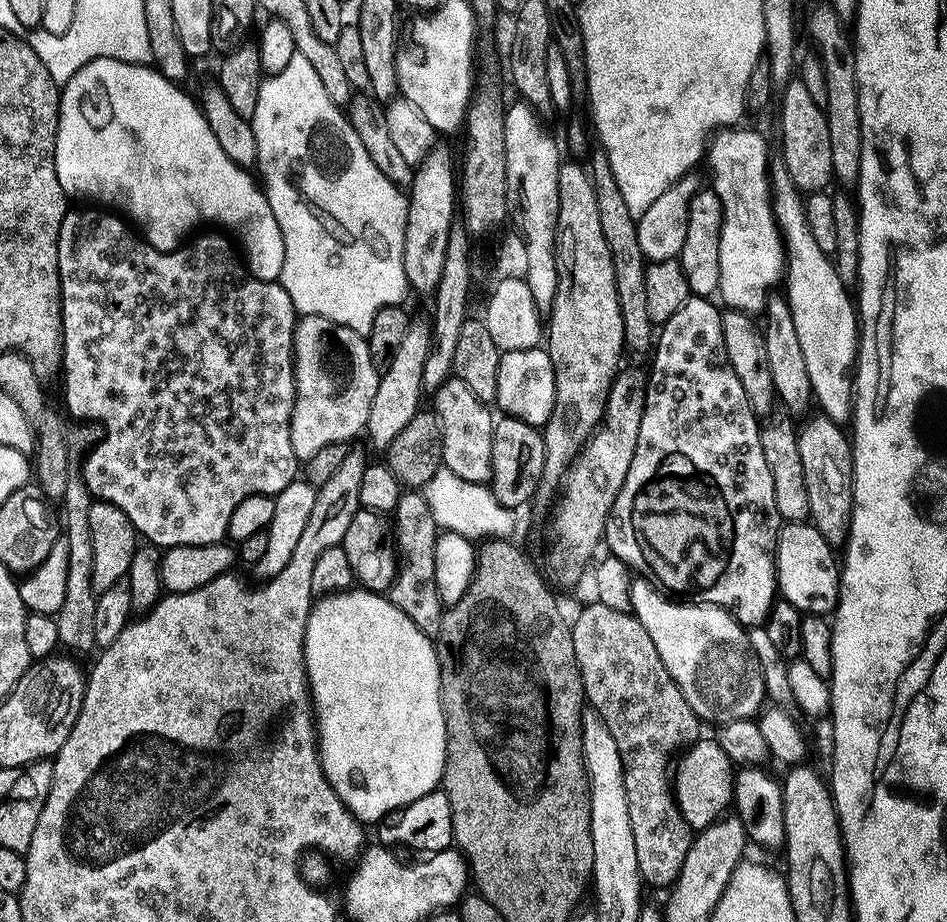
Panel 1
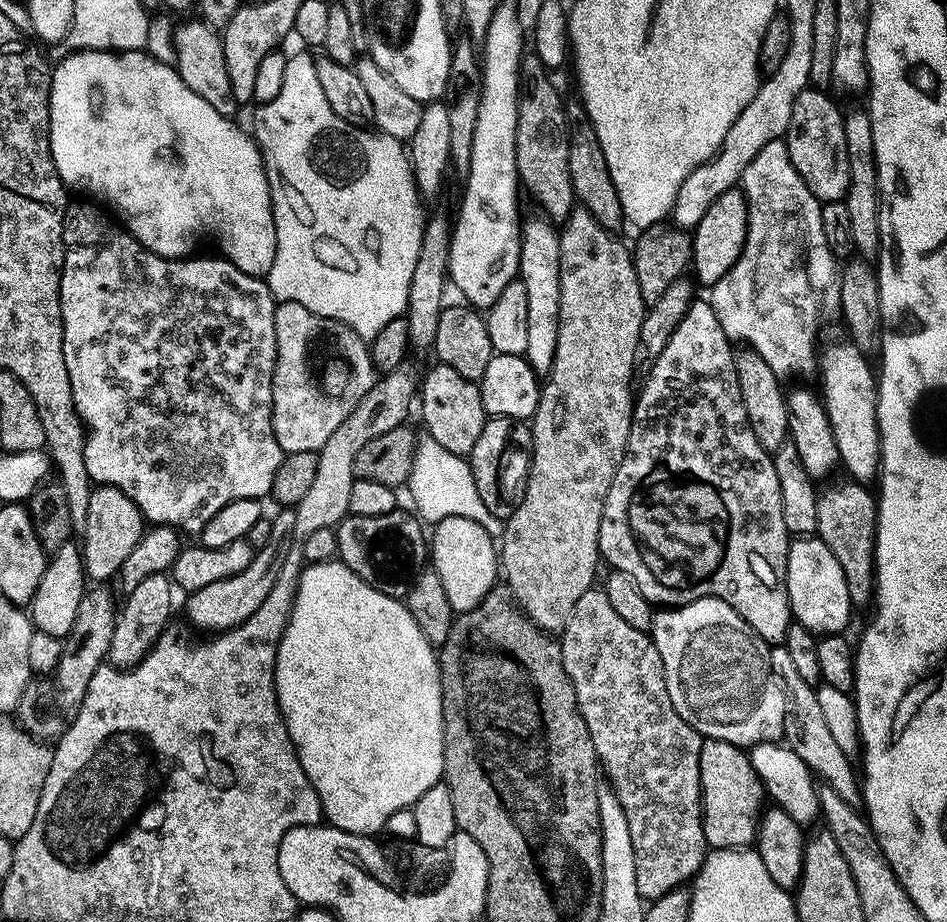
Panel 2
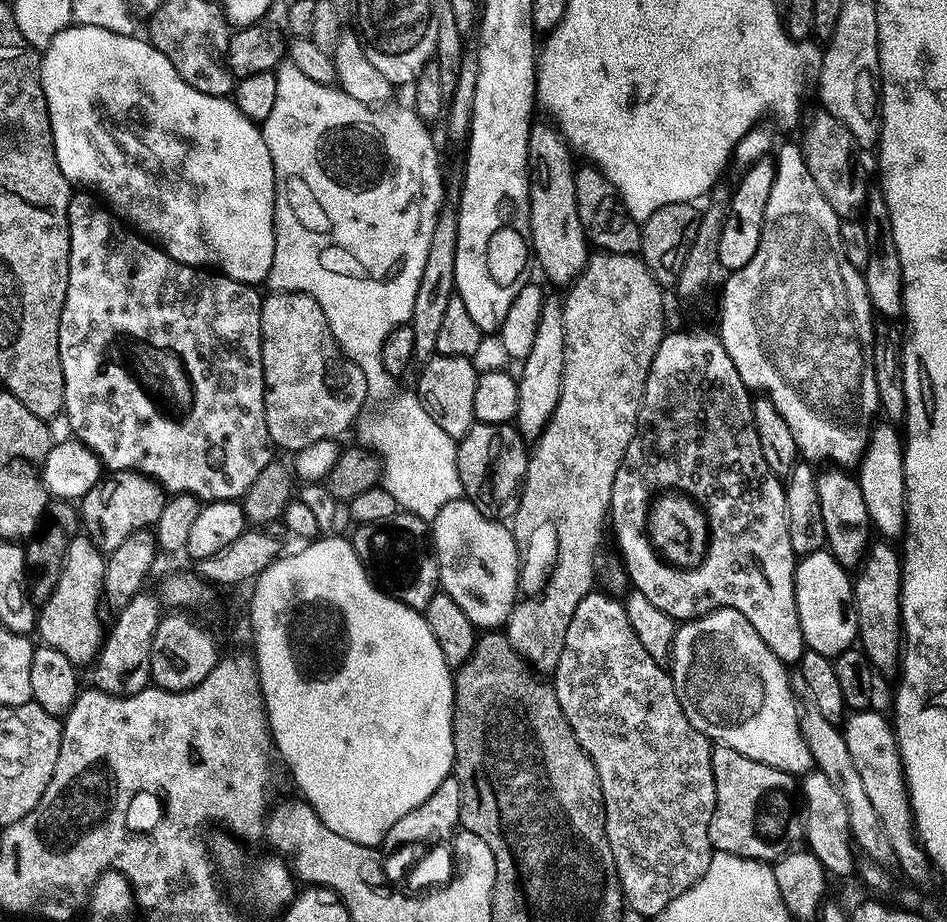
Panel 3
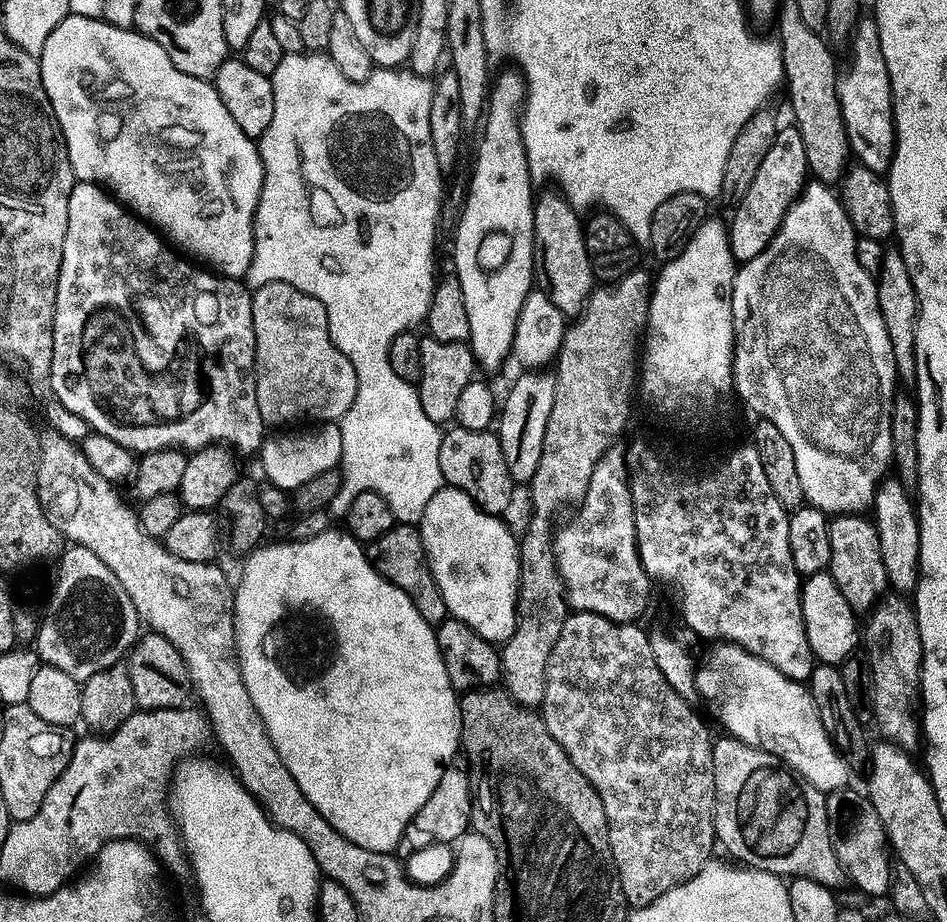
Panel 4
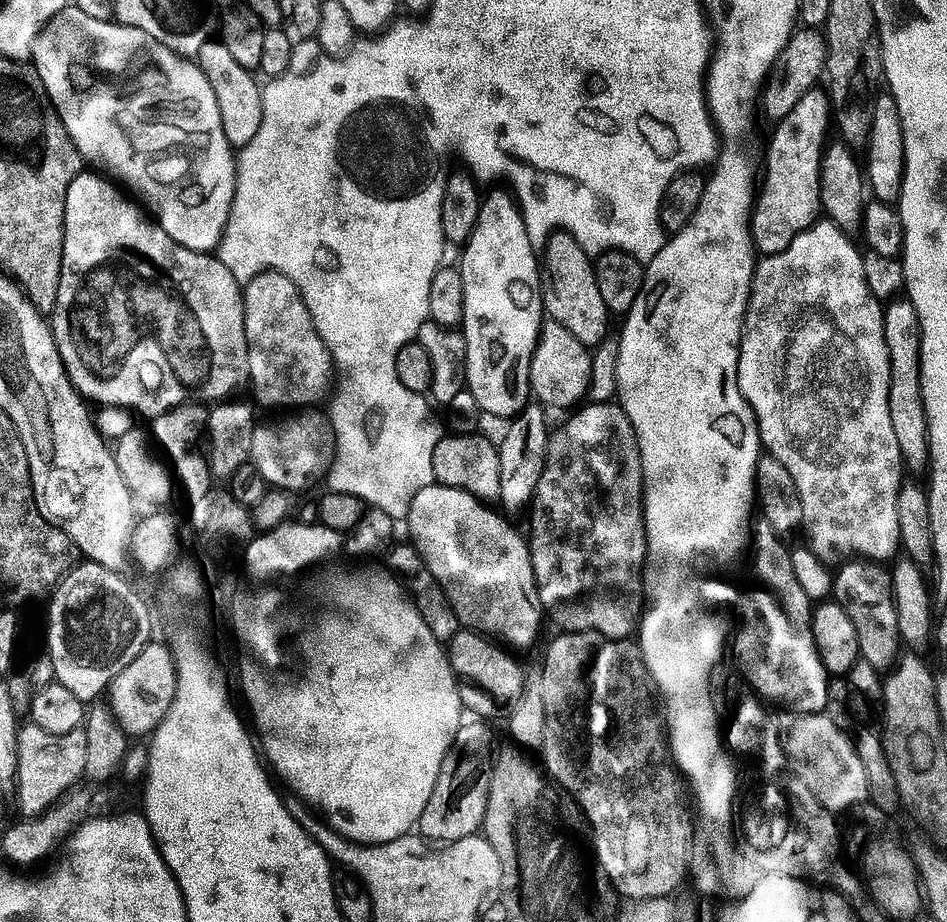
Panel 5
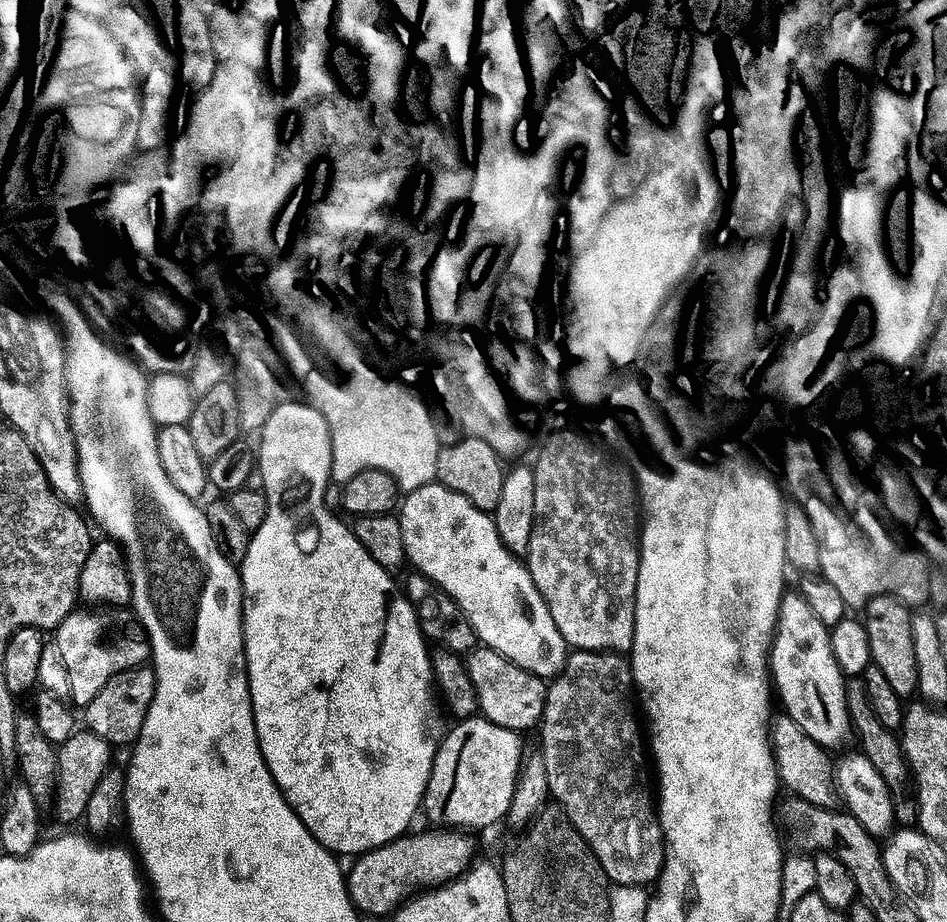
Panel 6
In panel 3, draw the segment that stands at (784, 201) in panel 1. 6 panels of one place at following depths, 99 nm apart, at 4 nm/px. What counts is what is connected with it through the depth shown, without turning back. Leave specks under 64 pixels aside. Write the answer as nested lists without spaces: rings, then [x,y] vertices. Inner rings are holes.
[[[884,422],[869,437],[868,449],[858,466],[862,498],[865,499],[868,520],[886,540],[903,537],[907,529],[907,492],[905,490],[904,442],[895,425]]]

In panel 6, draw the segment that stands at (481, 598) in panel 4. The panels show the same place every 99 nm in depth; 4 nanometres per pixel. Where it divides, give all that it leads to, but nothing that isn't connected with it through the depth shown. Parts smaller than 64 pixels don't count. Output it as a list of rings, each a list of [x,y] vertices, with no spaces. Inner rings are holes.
[[[433,482],[403,497],[398,508],[398,519],[402,526],[402,538],[406,538],[408,560],[416,567],[413,569],[433,580],[443,592],[454,598],[454,602],[458,602],[483,647],[492,648],[514,662],[514,666],[522,666],[522,670],[541,676],[546,682],[555,680],[564,671],[564,663],[570,655],[568,643],[562,638],[558,626],[554,626],[554,618],[542,594],[538,594],[538,586],[534,586],[527,563],[515,556],[504,545],[502,538],[498,538],[496,521],[489,513],[466,502],[462,494],[454,494],[454,490]]]

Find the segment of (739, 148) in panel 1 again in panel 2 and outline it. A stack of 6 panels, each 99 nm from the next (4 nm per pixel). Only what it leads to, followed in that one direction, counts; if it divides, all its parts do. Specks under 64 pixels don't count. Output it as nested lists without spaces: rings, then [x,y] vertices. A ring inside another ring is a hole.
[[[784,140],[770,142],[752,162],[744,174],[742,189],[748,214],[748,242],[740,261],[718,282],[710,292],[710,303],[722,330],[732,338],[736,331],[744,332],[751,351],[757,352],[776,376],[787,378],[795,372],[804,372],[818,360],[816,339],[820,336],[820,323],[831,312],[841,311],[842,294],[841,261],[832,253],[826,242],[826,230],[822,226],[824,209],[820,199],[806,186],[806,182],[794,170],[794,162],[788,156]]]

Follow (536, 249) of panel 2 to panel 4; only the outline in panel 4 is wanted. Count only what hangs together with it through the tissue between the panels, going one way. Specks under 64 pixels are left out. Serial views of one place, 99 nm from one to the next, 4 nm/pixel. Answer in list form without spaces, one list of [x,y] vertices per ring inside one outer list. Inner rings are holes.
[[[528,370],[523,373],[524,377],[513,386],[508,392],[508,397],[503,397],[502,407],[498,412],[498,435],[502,442],[502,454],[506,454],[506,466],[510,466],[510,474],[512,475],[512,481],[517,486],[531,485],[534,474],[538,474],[538,466],[542,466],[542,454],[544,453],[544,447],[546,446],[546,426],[550,426],[550,414],[554,414],[554,398],[556,397],[556,378],[555,375],[545,374],[540,370]]]

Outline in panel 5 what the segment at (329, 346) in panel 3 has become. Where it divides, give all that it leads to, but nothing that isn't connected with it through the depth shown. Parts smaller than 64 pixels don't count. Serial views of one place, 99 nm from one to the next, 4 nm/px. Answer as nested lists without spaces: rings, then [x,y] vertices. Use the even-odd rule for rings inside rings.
[[[263,272],[244,288],[246,310],[246,342],[248,343],[248,379],[256,390],[255,403],[261,408],[292,408],[288,410],[312,410],[327,401],[334,392],[337,379],[332,355],[322,342],[314,326],[314,318],[294,282],[281,272]]]

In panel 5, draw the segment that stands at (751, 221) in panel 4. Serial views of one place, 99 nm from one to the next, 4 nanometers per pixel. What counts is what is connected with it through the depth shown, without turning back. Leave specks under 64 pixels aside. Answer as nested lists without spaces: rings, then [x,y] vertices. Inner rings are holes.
[[[813,90],[812,92],[806,94],[798,106],[791,110],[790,114],[786,115],[784,120],[779,121],[775,125],[776,133],[772,136],[772,145],[768,148],[768,169],[763,169],[762,172],[762,187],[759,189],[758,195],[756,197],[756,207],[752,209],[752,242],[756,245],[756,251],[761,257],[773,256],[774,254],[782,254],[790,246],[790,242],[794,242],[794,238],[798,234],[802,234],[811,228],[813,224],[817,223],[818,217],[822,212],[822,205],[820,202],[820,167],[824,161],[824,150],[828,147],[830,143],[830,137],[828,137],[828,131],[834,128],[834,113],[833,106],[827,91]]]

